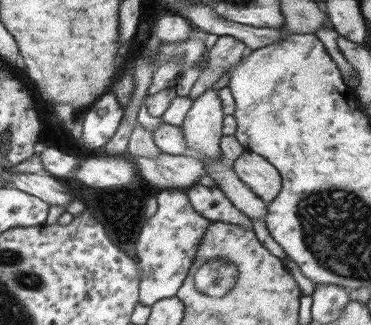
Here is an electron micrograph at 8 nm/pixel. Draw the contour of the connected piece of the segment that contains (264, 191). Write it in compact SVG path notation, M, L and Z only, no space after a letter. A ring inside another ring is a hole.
M246 150L232 166L237 176L266 203L275 201L282 192L280 170L266 157Z

